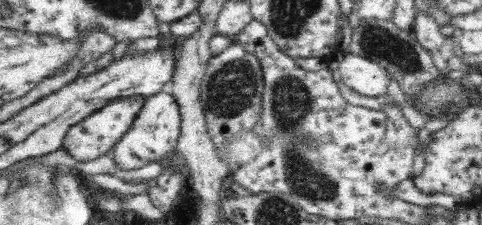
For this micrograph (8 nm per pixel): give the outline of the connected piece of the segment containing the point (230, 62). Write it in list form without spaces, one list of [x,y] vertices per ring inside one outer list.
[[[234,40],[222,53],[208,60],[200,92],[208,135],[218,145],[228,134],[250,127],[259,120],[263,93],[260,62]]]

